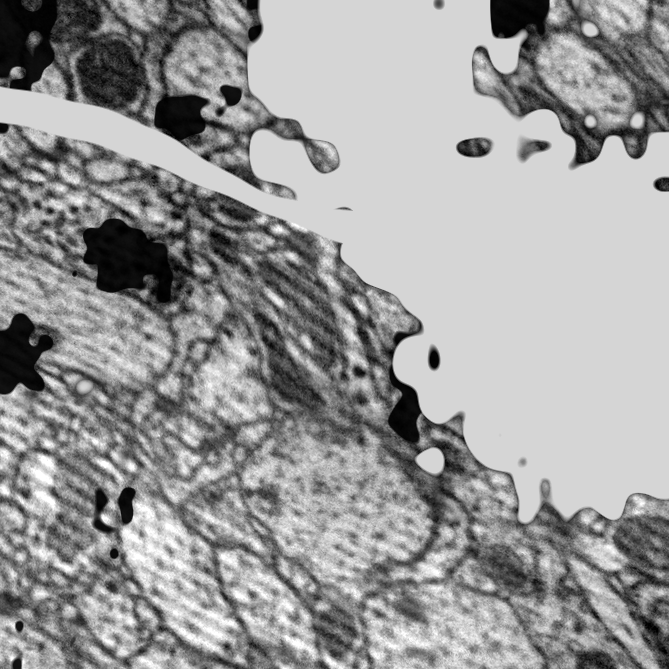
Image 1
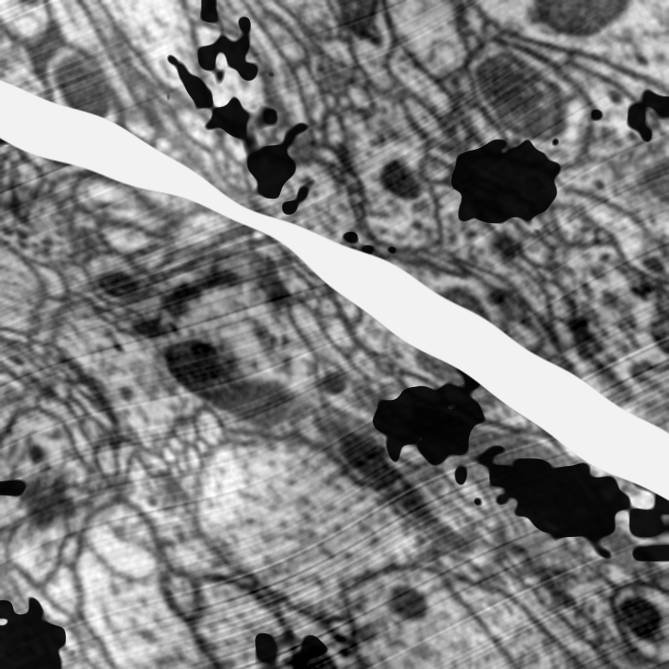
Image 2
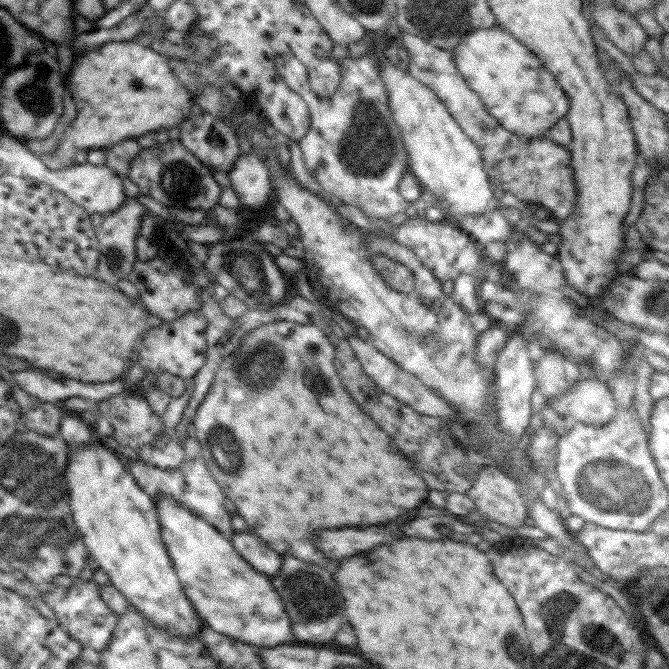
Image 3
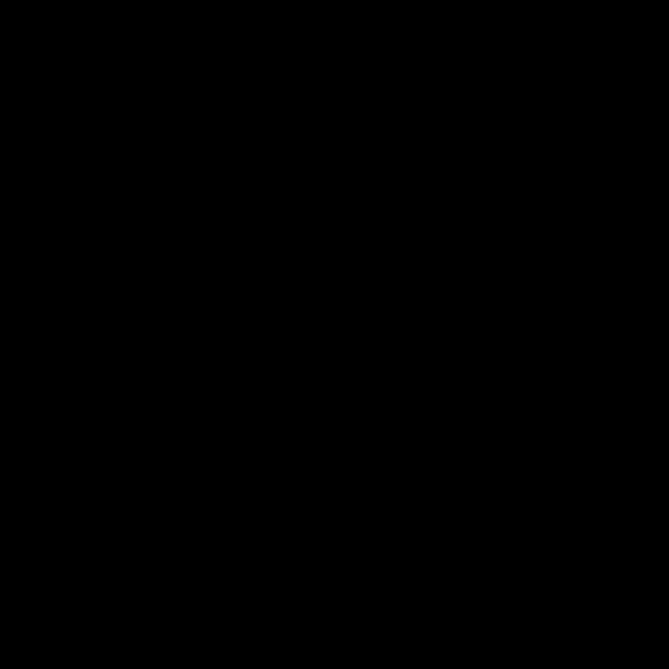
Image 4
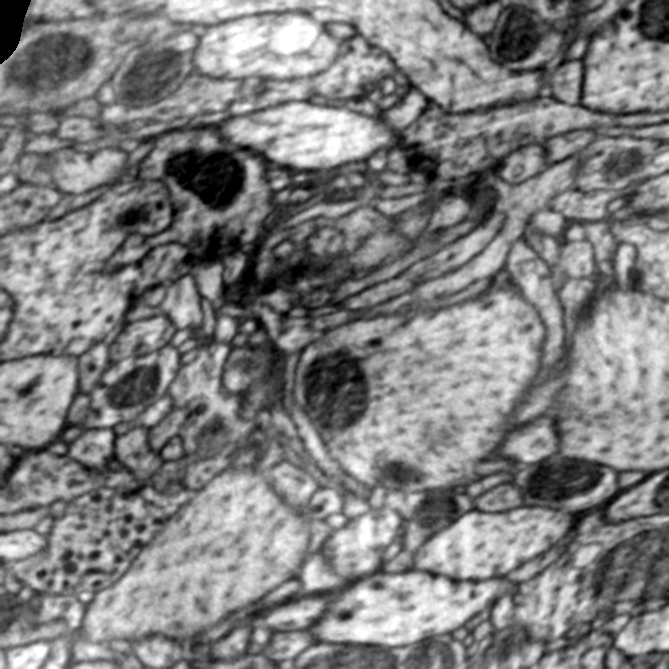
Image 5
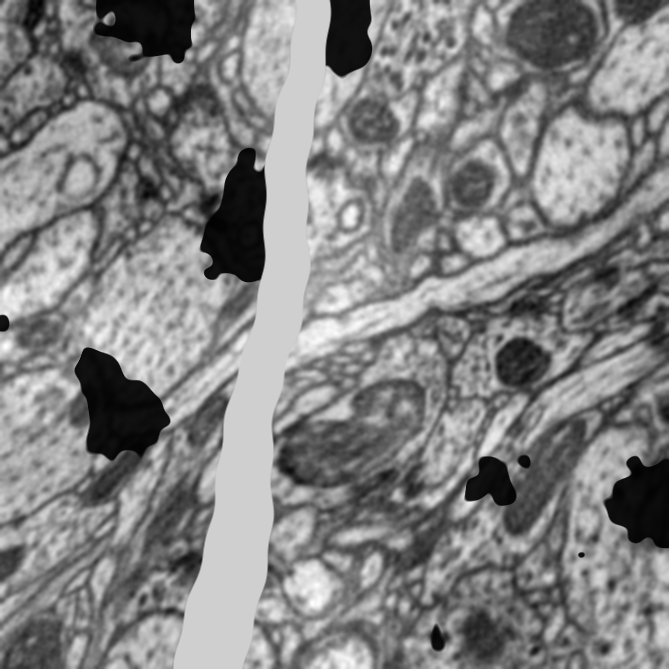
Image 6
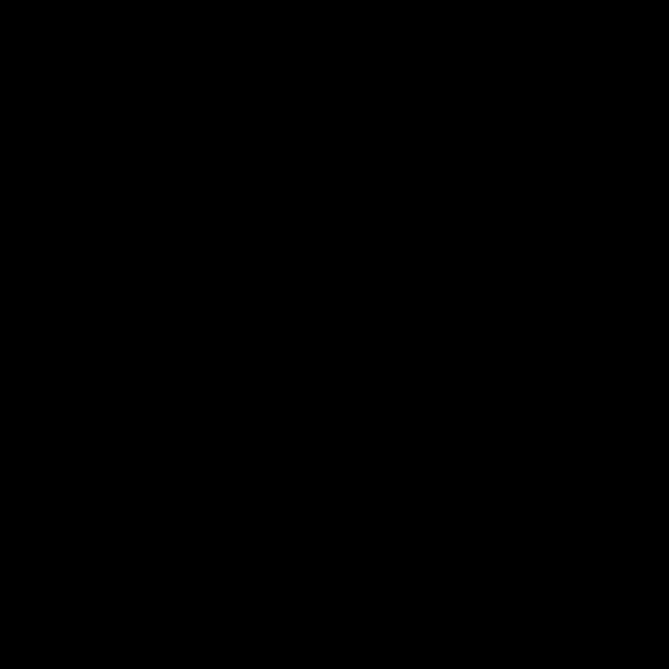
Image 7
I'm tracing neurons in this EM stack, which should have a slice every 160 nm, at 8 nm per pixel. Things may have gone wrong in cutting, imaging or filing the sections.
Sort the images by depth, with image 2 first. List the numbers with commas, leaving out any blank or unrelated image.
2, 6, 1, 3, 5

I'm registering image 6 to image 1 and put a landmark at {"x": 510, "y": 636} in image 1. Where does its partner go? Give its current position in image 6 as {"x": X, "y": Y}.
{"x": 55, "y": 488}

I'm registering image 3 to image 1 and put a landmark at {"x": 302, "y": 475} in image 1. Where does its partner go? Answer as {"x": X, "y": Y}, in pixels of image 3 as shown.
{"x": 251, "y": 426}

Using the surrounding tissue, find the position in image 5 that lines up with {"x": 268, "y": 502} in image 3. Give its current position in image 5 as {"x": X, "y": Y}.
{"x": 463, "y": 461}

